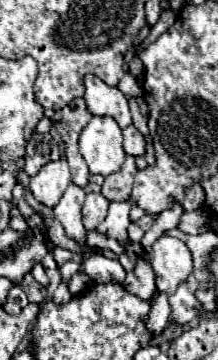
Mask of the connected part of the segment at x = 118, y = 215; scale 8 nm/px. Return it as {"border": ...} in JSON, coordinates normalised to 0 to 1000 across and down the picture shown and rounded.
{"border":[[[509,561],[491,606],[436,633],[454,650],[482,650],[491,661],[537,661],[546,672],[583,667],[583,633],[601,622],[592,611],[592,561]]]}

